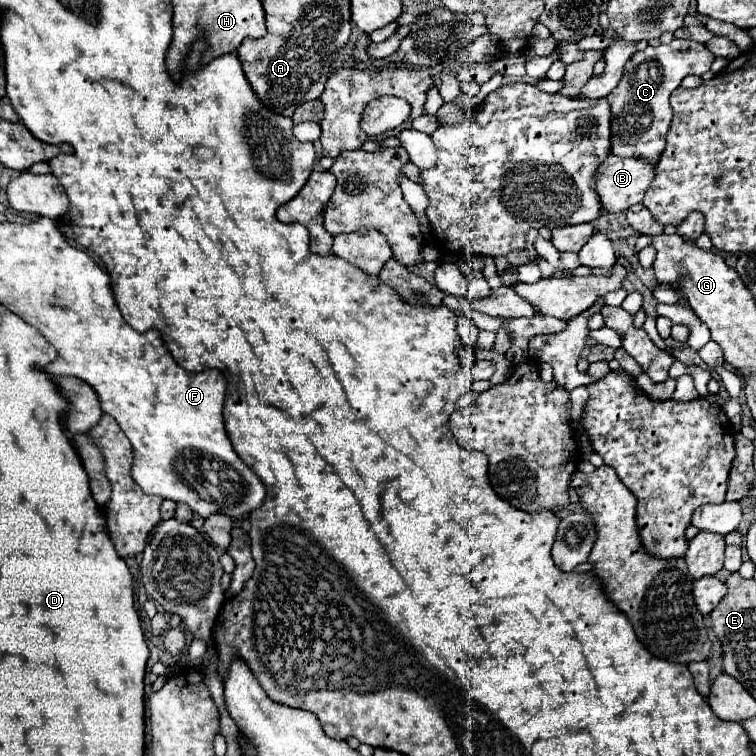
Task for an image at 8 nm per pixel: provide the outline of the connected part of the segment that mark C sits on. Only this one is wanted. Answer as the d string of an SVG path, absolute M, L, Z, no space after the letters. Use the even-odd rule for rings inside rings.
M674 38L668 46L648 46L644 52L634 54L624 66L620 84L606 98L612 106L612 154L658 162L672 120L672 108L668 104L672 90L678 88L684 76L702 76L708 72L712 60L714 54L706 48L706 44L678 38Z

